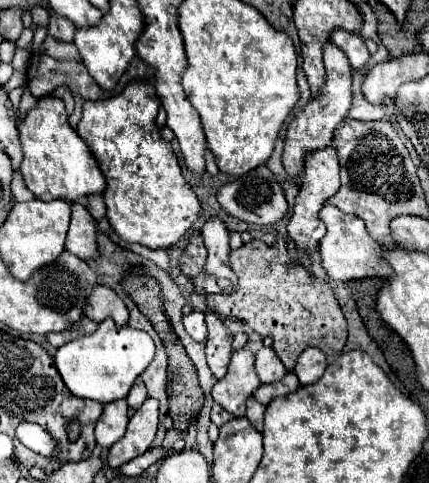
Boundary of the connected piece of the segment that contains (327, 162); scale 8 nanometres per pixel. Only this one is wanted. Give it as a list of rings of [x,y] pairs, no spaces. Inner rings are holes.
[[[327,147],[321,151],[309,153],[309,157],[305,157],[303,185],[301,185],[301,191],[299,191],[295,207],[293,207],[291,223],[287,227],[289,239],[293,239],[297,245],[297,253],[311,255],[317,251],[321,237],[325,237],[325,223],[319,219],[319,211],[325,205],[325,201],[337,193],[337,189],[339,189],[339,161],[337,161],[335,147]]]

